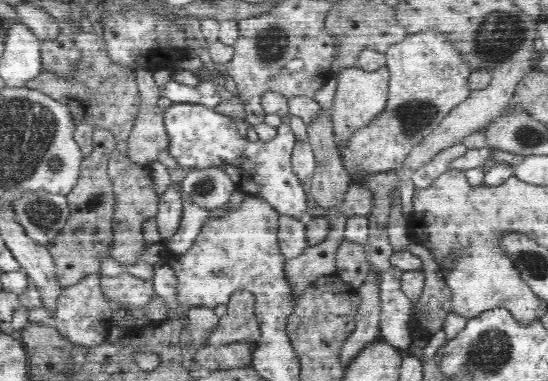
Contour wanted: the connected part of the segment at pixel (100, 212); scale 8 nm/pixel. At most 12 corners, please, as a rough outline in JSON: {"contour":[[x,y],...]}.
{"contour":[[94,127],[93,150],[65,196],[70,216],[46,244],[63,288],[111,256],[116,148]]}

